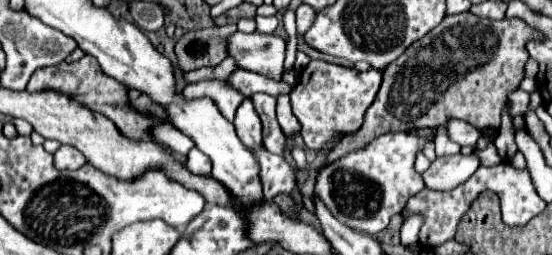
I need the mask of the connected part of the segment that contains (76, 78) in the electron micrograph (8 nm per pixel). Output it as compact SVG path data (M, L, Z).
M84 55L80 61L76 63L62 63L56 67L42 67L36 69L26 85L28 91L60 91L68 97L72 97L74 101L82 103L84 107L102 113L104 117L108 117L110 121L114 121L114 125L132 139L142 139L148 141L148 129L152 125L156 125L158 121L154 117L146 117L136 113L130 105L128 105L128 97L126 97L126 87L122 83L116 83L116 79L112 79L110 75L104 75L104 71L100 69L100 65L96 63L96 59L92 59L92 55Z

